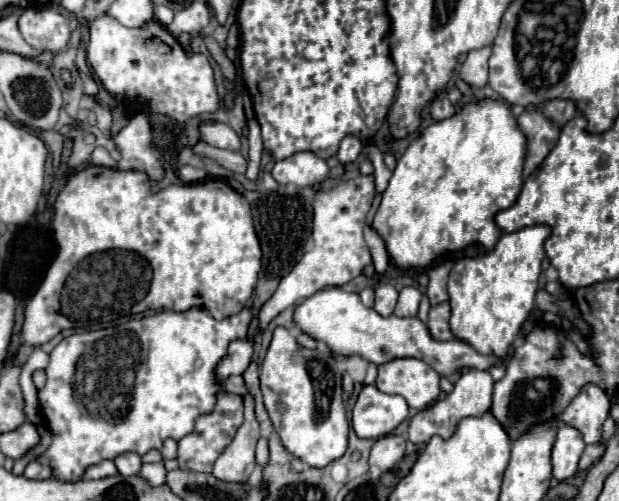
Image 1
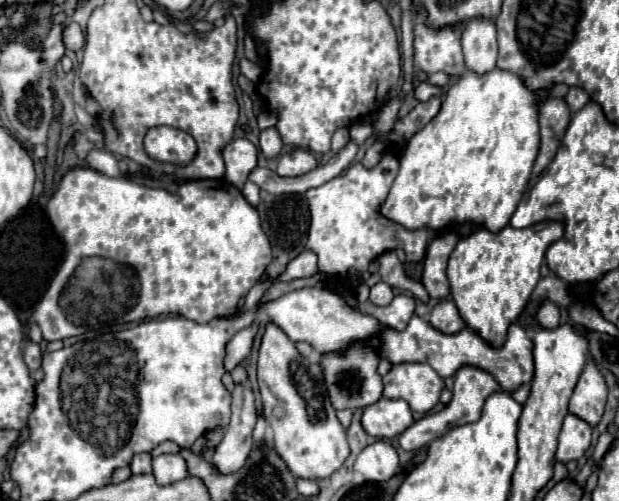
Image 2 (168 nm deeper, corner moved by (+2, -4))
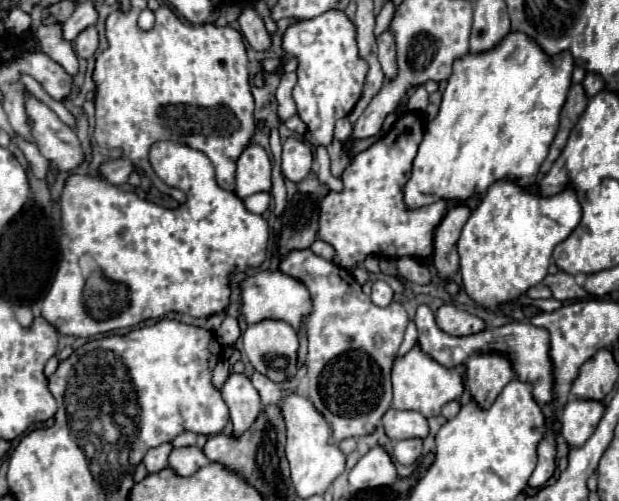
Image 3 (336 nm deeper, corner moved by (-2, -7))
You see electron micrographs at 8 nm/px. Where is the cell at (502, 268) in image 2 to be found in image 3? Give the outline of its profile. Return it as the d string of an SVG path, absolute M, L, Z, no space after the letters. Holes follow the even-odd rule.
M510 181L494 183L484 195L482 203L472 211L462 235L458 239L458 255L460 255L460 275L462 289L468 293L472 301L482 305L484 309L496 311L506 303L512 303L516 297L524 295L532 285L542 283L548 273L552 251L558 243L562 243L574 227L580 223L582 209L574 195L574 191L566 189L554 197L536 197L532 189L520 189Z

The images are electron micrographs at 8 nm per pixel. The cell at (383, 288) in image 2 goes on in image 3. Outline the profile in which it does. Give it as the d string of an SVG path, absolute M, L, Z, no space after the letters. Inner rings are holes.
M374 281L372 285L372 301L378 305L378 307L388 307L392 303L392 297L394 297L394 291L384 283L384 281Z

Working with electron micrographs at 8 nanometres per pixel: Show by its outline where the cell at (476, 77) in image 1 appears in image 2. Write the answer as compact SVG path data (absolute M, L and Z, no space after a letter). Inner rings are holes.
M488 18L468 20L462 32L462 48L464 48L464 60L468 70L476 74L494 70L496 56L498 56L494 20Z

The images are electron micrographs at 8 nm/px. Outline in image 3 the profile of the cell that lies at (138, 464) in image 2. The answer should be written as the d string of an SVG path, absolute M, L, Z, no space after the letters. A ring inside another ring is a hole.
M164 443L162 447L154 447L144 455L144 465L148 469L148 473L158 473L168 465L168 453L172 451L170 443Z

